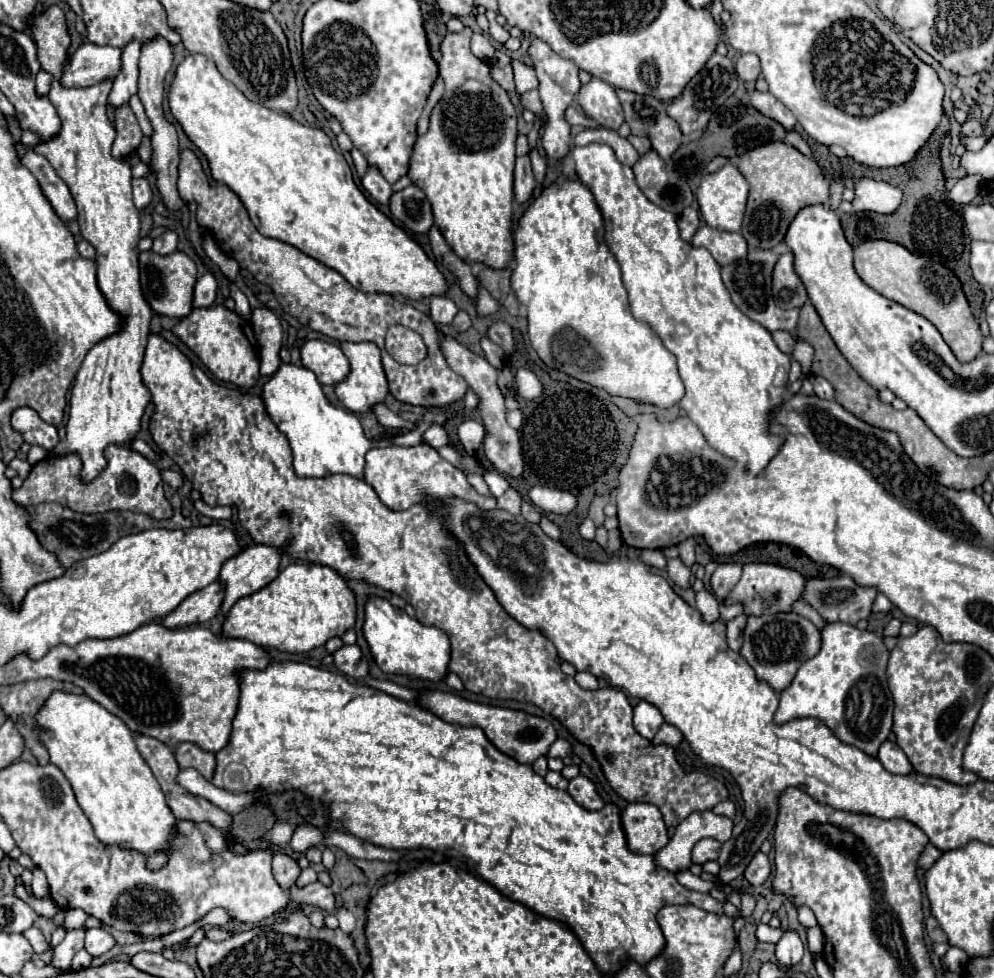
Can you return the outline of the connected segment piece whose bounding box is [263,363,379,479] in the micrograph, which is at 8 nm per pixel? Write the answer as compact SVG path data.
M283 363L265 383L263 401L279 431L289 439L297 477L329 477L343 473L363 479L365 455L369 449L379 445L365 437L357 415L347 409L333 407L325 399L313 371L293 363Z

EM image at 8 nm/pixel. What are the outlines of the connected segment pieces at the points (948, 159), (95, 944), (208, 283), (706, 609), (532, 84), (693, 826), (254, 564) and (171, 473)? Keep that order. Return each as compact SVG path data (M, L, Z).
M947 135L947 137L943 139L943 147L941 147L943 175L945 175L945 179L961 179L961 177L965 177L967 173L965 173L963 167L959 165L959 157L955 157L955 155L949 153L949 147L951 147L951 137Z
M97 927L97 929L87 929L87 937L85 937L85 951L93 957L107 953L109 949L115 947L115 939L109 931Z
M205 273L203 277L197 279L193 305L195 307L209 307L215 301L215 297L217 297L217 281L215 281L213 273Z
M701 589L697 593L697 609L703 615L703 619L709 621L709 623L719 619L719 603L717 603L715 595L711 591L707 591L707 589Z
M513 61L513 81L515 81L515 93L517 95L523 95L525 91L539 87L539 81L535 77L533 67L529 67L521 61Z
M699 811L695 815L689 815L683 823L679 823L673 839L659 853L653 855L655 865L671 873L689 869L691 851L699 839L711 837L711 839L729 841L731 831L733 831L733 821L727 817L715 815L713 811Z
M249 545L229 561L225 561L219 579L227 585L223 599L223 613L227 613L241 597L253 595L271 583L279 573L283 547Z
M163 469L161 471L163 482L170 485L171 487L178 489L183 485L183 476L173 469Z

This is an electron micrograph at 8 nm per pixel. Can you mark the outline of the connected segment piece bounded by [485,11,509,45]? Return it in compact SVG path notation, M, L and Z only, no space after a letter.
M487 11L485 17L489 19L489 35L491 35L499 45L503 45L503 43L509 39L509 31L503 29L503 27L495 21L495 13L493 13L493 11Z

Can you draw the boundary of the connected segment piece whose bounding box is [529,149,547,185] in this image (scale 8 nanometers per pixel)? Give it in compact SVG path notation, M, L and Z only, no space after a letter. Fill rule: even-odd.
M533 149L533 151L529 153L529 157L531 157L531 163L533 163L533 175L535 175L537 183L541 185L543 179L545 179L545 167L547 167L547 163L545 163L543 157L539 157L537 149Z

